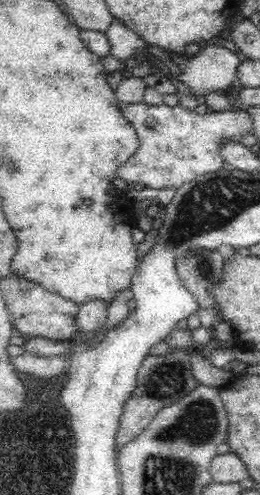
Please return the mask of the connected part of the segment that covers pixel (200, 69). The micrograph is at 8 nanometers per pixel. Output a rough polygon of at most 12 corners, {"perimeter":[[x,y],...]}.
{"perimeter":[[208,46],[187,61],[174,80],[199,101],[237,88],[241,61],[227,48]]}

